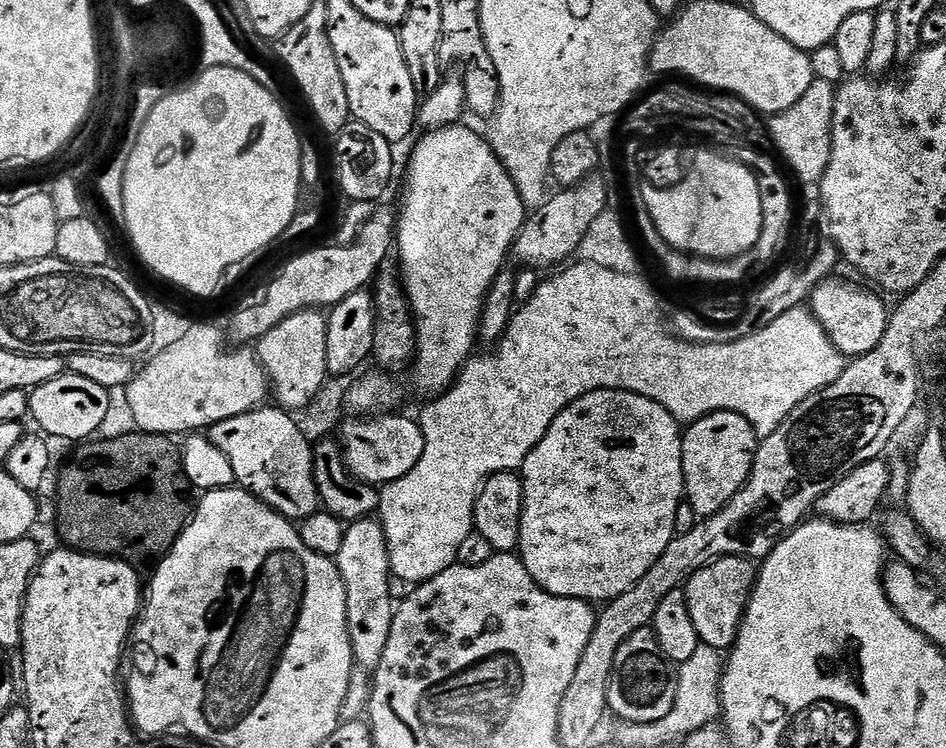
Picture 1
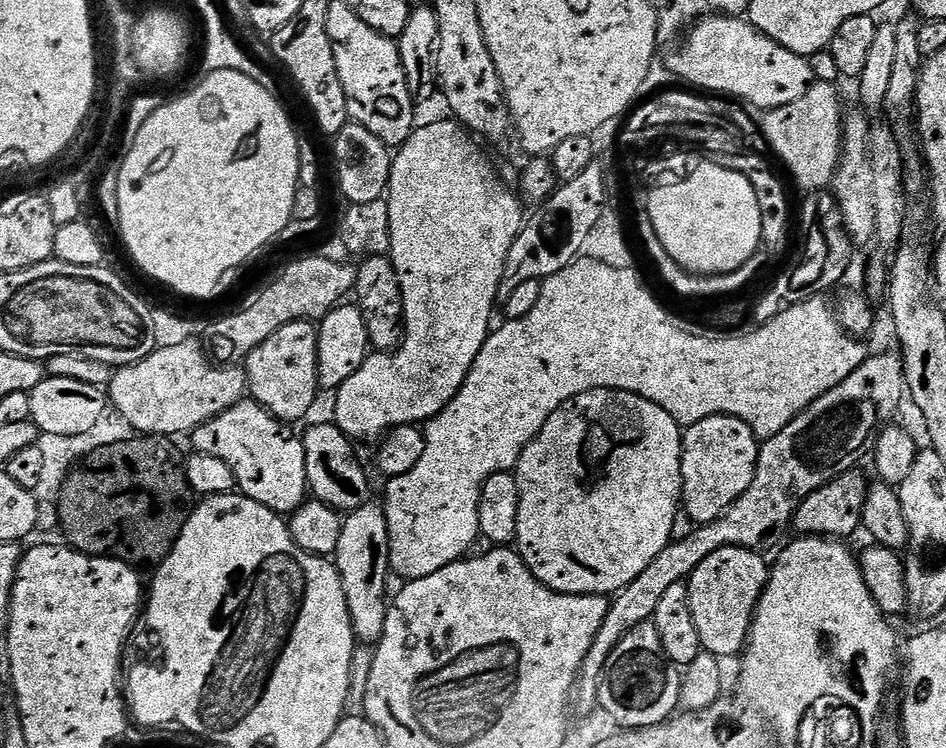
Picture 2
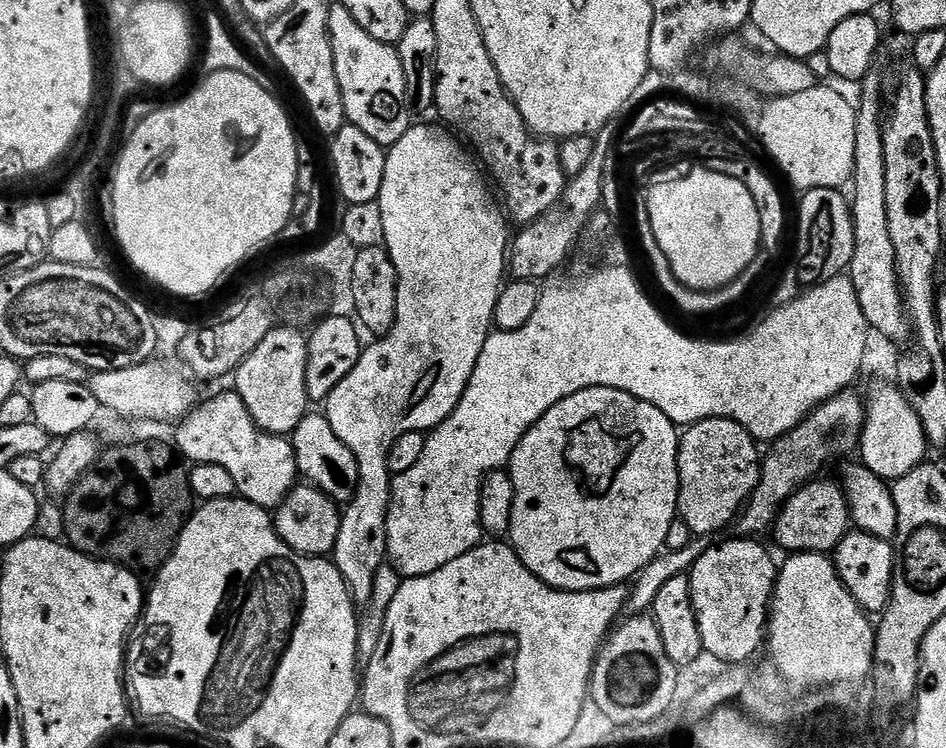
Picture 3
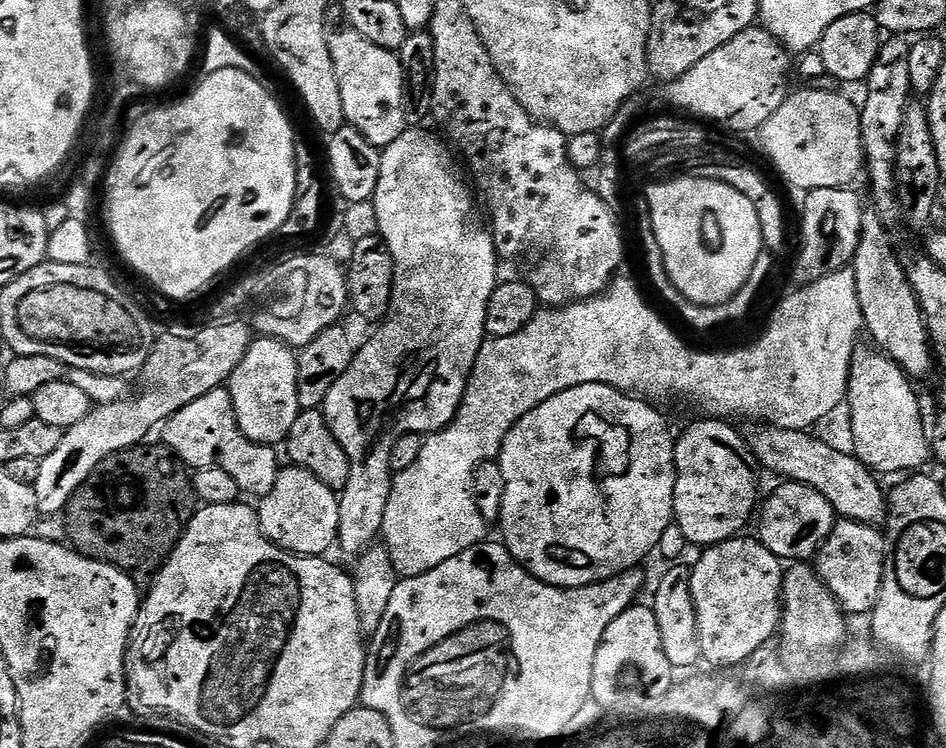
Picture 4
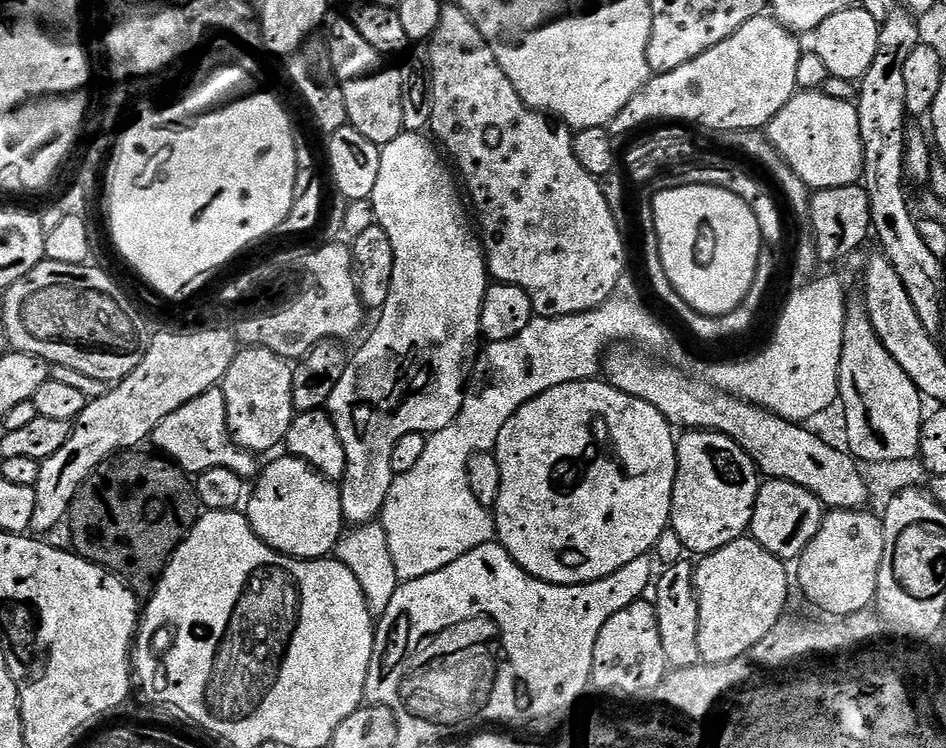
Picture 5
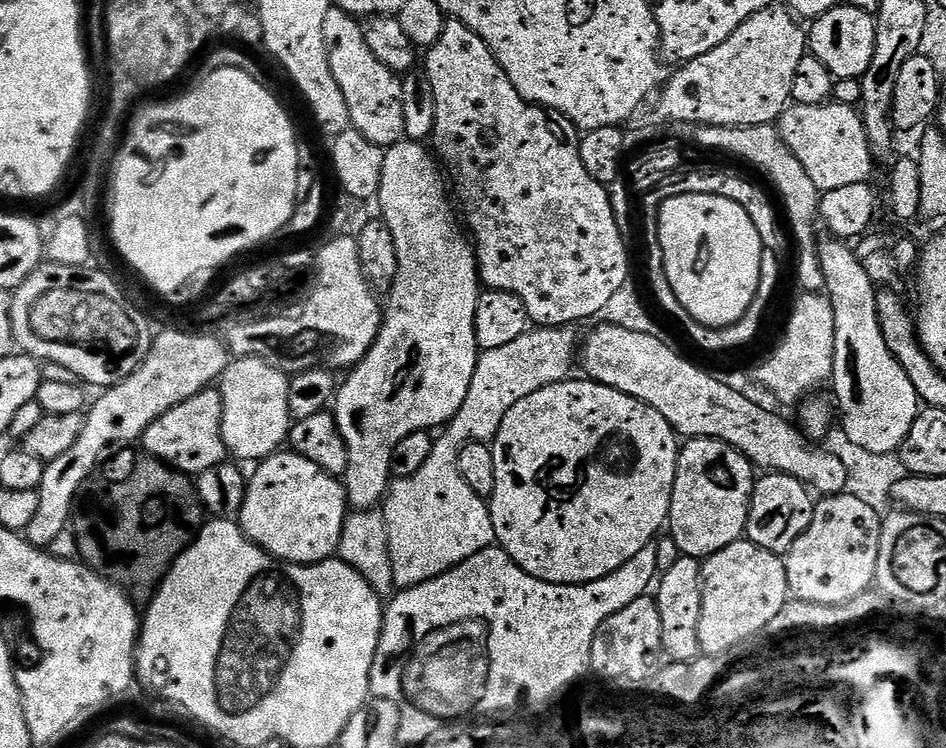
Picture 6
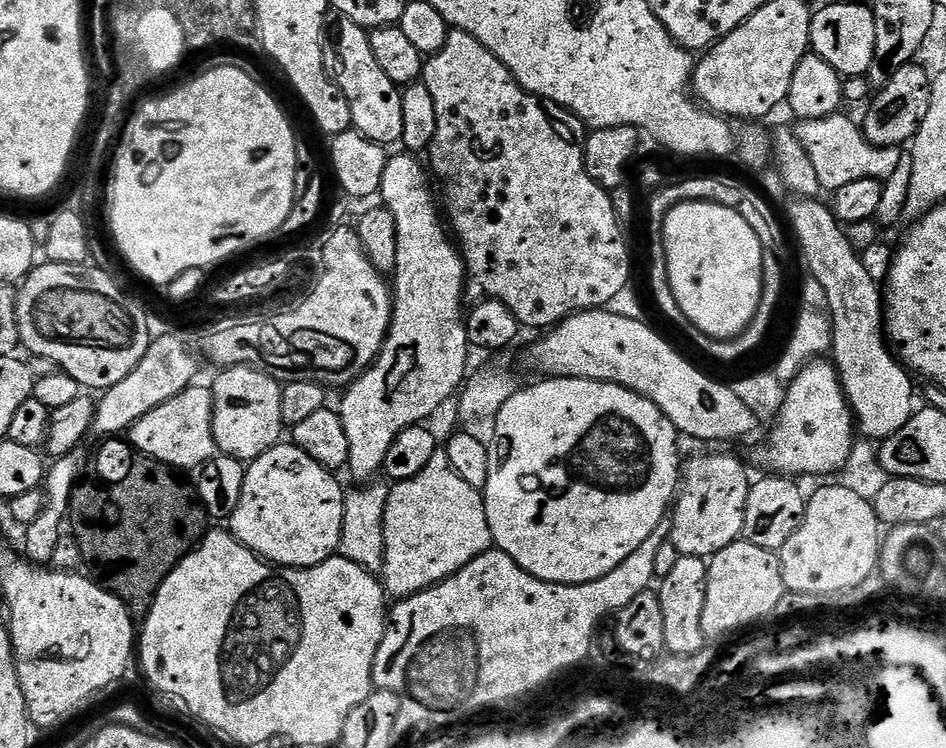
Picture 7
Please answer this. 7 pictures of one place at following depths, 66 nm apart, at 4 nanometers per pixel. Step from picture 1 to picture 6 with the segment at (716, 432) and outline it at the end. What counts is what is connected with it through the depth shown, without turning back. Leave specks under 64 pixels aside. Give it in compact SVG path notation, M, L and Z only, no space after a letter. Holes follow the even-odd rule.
M701 436L679 449L670 498L667 531L678 542L681 556L704 562L745 535L757 469L734 446Z

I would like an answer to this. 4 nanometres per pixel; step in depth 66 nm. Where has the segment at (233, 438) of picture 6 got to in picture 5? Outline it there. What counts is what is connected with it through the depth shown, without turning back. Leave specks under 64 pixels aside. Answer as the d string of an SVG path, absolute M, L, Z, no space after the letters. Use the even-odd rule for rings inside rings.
M244 346L237 351L222 381L228 429L237 448L261 454L283 445L294 415L292 369L289 361L265 348Z

